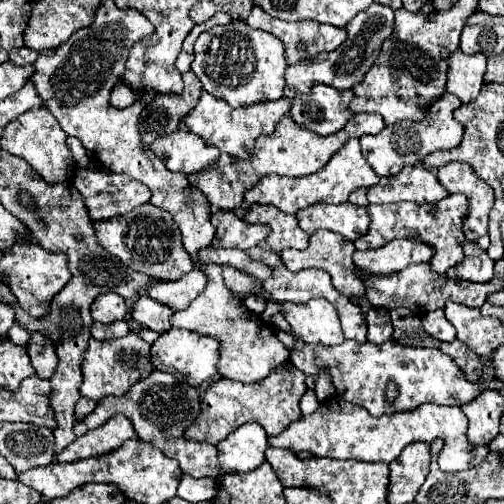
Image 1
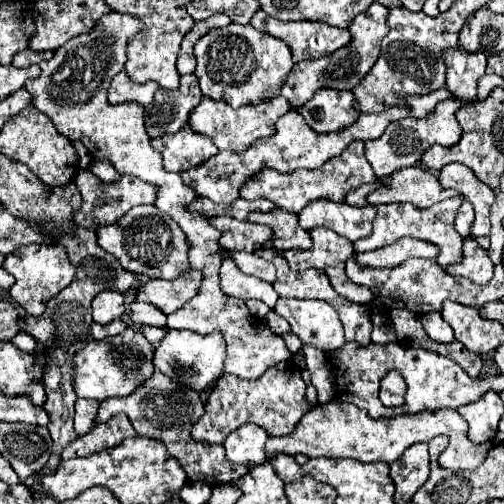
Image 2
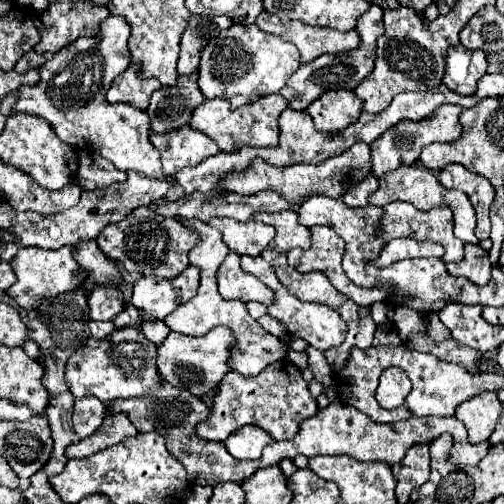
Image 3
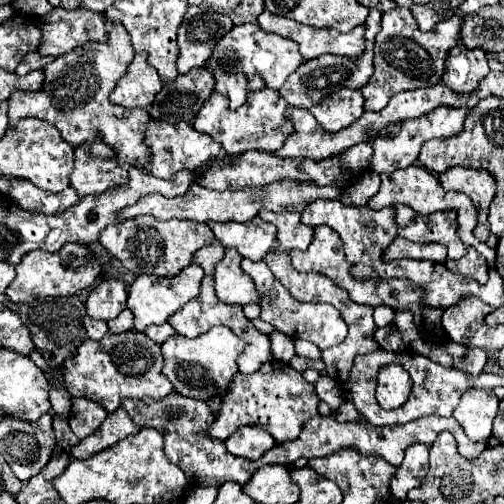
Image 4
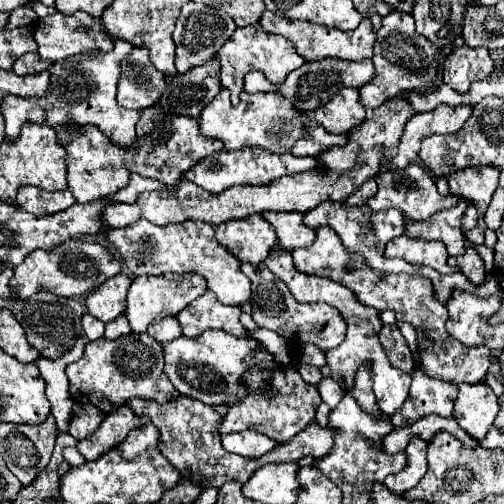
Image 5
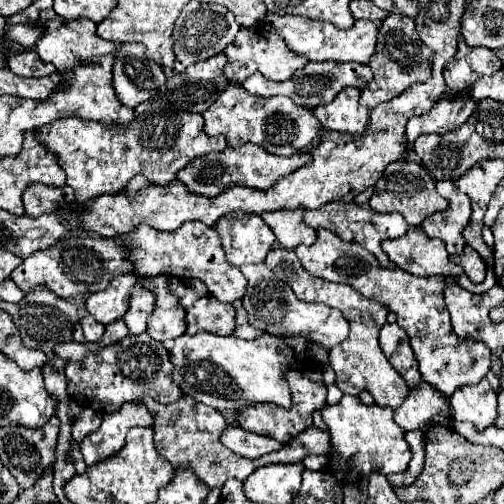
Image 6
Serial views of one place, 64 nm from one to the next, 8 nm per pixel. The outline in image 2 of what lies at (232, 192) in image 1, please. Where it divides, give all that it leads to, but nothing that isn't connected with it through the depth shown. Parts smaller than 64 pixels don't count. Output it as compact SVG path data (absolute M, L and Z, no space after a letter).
M440 88L436 92L430 92L428 96L408 96L408 104L404 104L404 108L388 108L388 112L380 112L380 114L360 114L360 118L340 130L340 132L328 132L328 134L318 134L312 132L312 128L308 128L308 124L304 122L304 118L296 112L296 110L288 110L278 122L276 122L276 134L272 138L264 138L258 140L256 144L252 144L252 148L248 148L248 152L218 152L216 156L212 156L212 160L206 160L204 164L200 164L200 168L190 168L188 172L182 172L182 180L186 186L190 186L196 194L210 198L212 202L218 204L232 204L232 200L238 196L240 186L252 178L258 170L262 170L264 166L274 168L278 172L294 172L300 168L306 170L314 170L320 168L324 162L328 162L330 158L338 156L352 140L376 140L378 136L382 136L382 132L388 128L388 124L400 120L400 118L424 118L428 116L438 102L446 100L446 88Z

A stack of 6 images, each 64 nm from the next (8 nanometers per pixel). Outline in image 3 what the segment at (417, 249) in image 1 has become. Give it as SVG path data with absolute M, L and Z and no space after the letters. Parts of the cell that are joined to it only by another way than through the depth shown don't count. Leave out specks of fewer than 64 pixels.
M396 238L384 246L384 250L380 252L380 256L374 264L378 268L386 268L392 262L398 262L404 258L430 258L430 256L442 258L444 248L436 242L416 242L412 238Z

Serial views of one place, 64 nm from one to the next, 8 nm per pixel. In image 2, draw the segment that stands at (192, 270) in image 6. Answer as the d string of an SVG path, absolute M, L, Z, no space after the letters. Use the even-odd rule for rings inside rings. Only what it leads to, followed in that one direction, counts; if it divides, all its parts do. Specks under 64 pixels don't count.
M136 206L116 224L96 230L98 244L108 254L116 256L124 270L142 278L164 278L174 280L184 274L188 266L188 242L182 228L156 206ZM226 258L222 262L219 275L221 290L224 290L228 296L234 296L240 300L256 298L256 300L262 300L266 306L274 308L278 300L278 292L272 288L272 284L240 272L240 268L234 264L232 258Z

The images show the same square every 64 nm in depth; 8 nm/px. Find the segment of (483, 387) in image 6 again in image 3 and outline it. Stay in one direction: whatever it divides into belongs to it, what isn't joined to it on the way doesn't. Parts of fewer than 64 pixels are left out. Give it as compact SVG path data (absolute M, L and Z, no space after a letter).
M482 392L472 400L466 400L456 408L456 418L466 426L470 444L478 444L490 438L500 418L502 402L496 392Z

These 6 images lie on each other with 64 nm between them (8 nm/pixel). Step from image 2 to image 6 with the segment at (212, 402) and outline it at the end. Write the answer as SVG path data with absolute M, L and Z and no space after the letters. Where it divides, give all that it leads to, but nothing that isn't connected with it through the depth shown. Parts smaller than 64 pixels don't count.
M290 370L286 374L286 380L288 380L290 390L292 390L292 408L290 410L280 408L280 406L274 406L274 404L248 406L248 408L244 408L240 412L238 426L244 428L244 430L250 430L250 432L256 432L256 434L270 436L270 438L274 438L274 440L278 440L282 444L288 444L298 432L310 428L312 426L312 414L316 410L320 410L318 406L324 406L326 404L326 386L322 382L312 382L302 372L296 372L296 370Z

